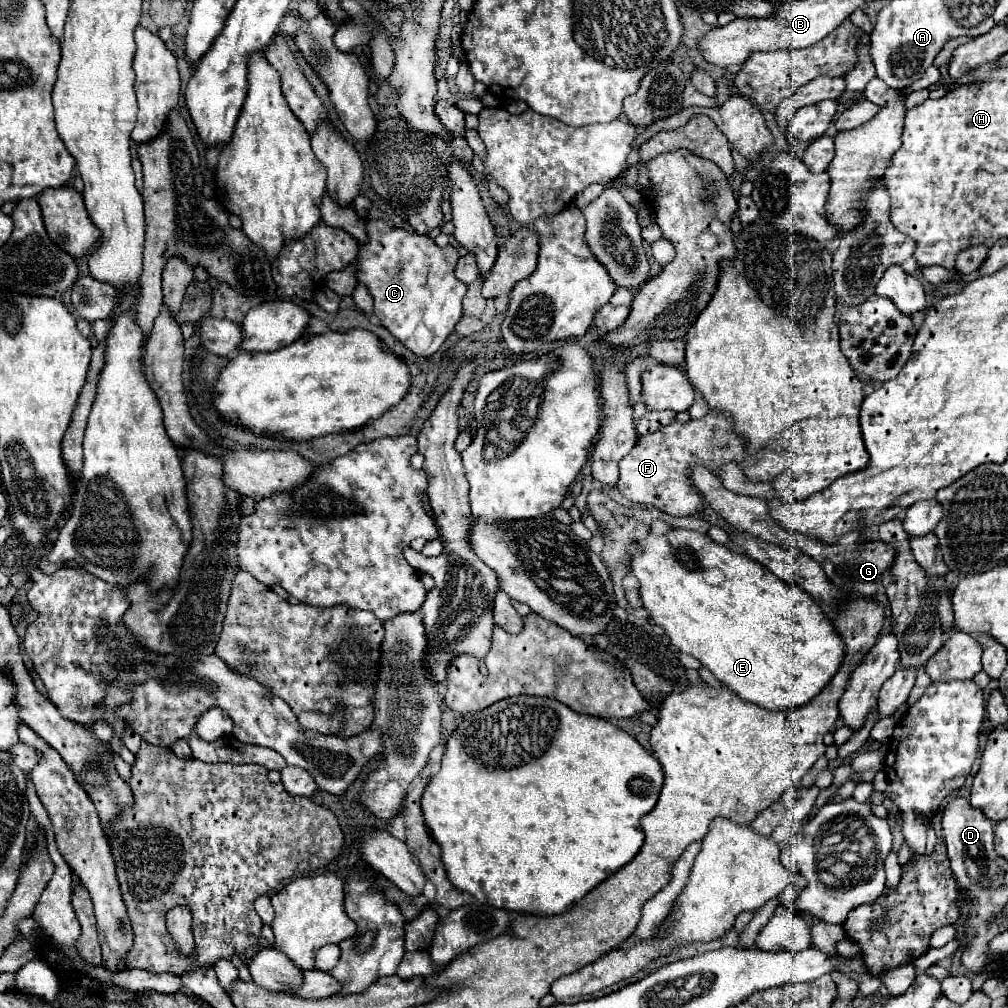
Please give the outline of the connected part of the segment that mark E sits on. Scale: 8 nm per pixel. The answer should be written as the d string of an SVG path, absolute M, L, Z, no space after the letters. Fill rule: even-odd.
M669 529L665 535L657 535L655 531L649 531L647 539L639 541L635 545L635 553L629 559L629 573L633 577L637 577L637 581L639 581L639 597L643 601L643 607L649 611L649 619L653 619L655 625L659 625L661 629L665 629L667 637L671 639L671 645L675 645L681 653L687 653L687 655L693 655L695 659L699 659L701 665L705 665L723 685L727 685L729 689L733 689L735 693L739 693L739 697L745 699L745 701L749 701L749 703L755 703L755 705L765 707L765 709L779 709L779 711L787 711L787 709L795 709L799 705L805 705L807 701L811 701L827 685L827 681L837 673L837 669L841 665L841 659L843 659L843 653L845 653L845 645L839 639L835 627L831 625L827 613L821 609L821 605L811 595L807 595L797 585L791 585L791 583L775 577L769 569L765 569L757 561L749 559L747 555L733 553L725 545L719 545L719 543L711 541L703 533L687 531L687 529ZM709 567L717 567L717 569L721 569L725 573L725 581L721 585L713 587L713 585L705 583L703 571L709 569Z

